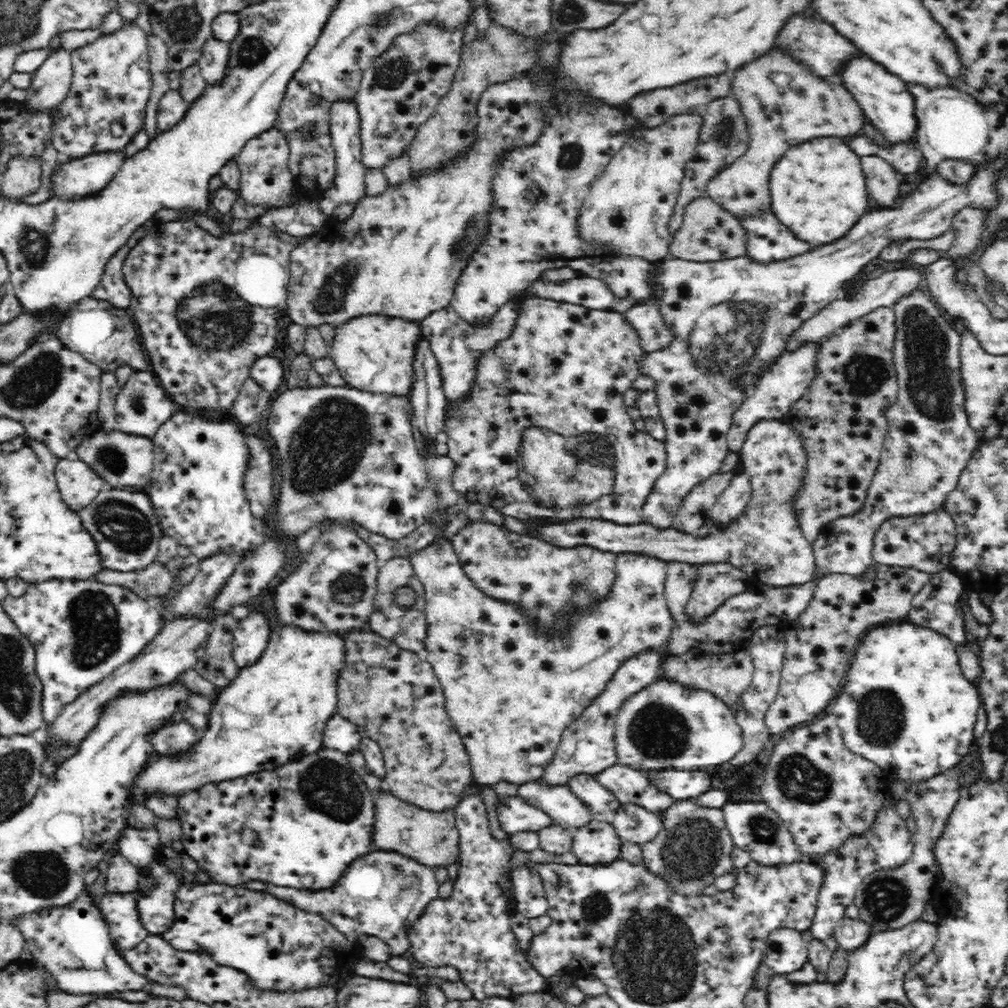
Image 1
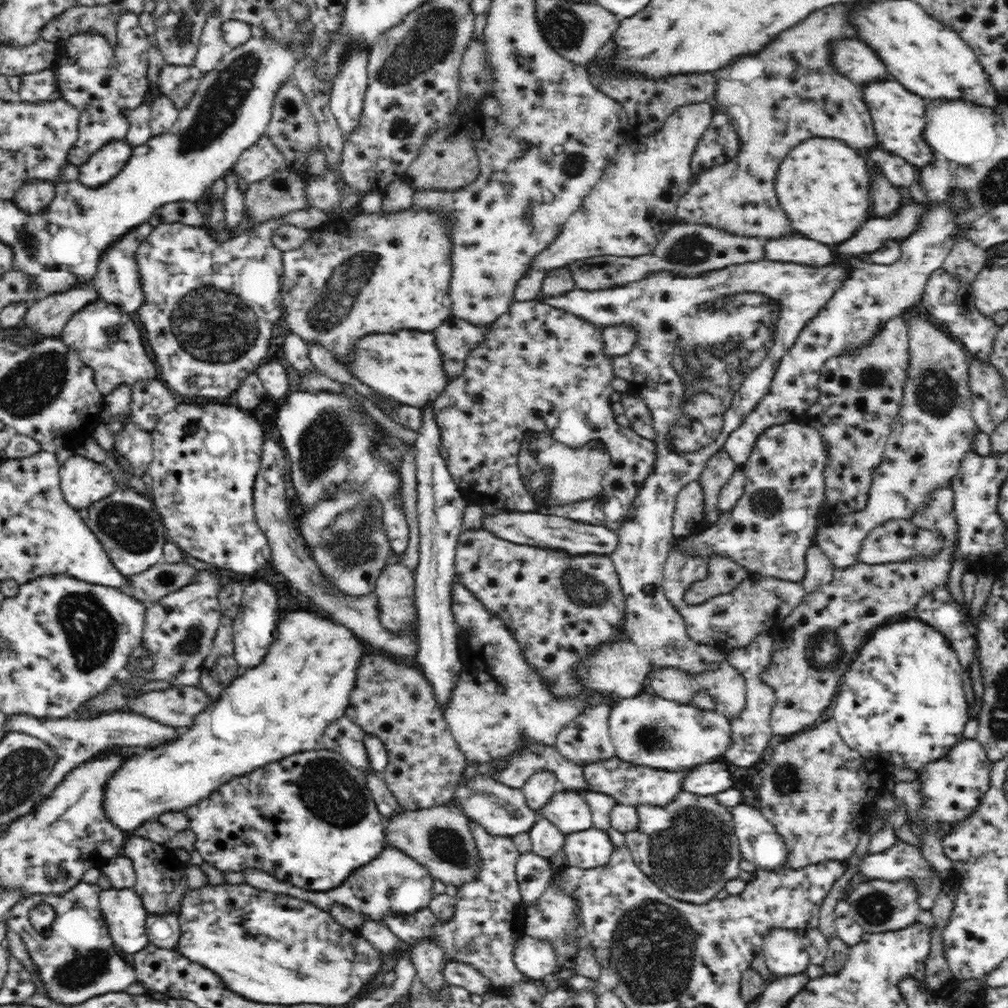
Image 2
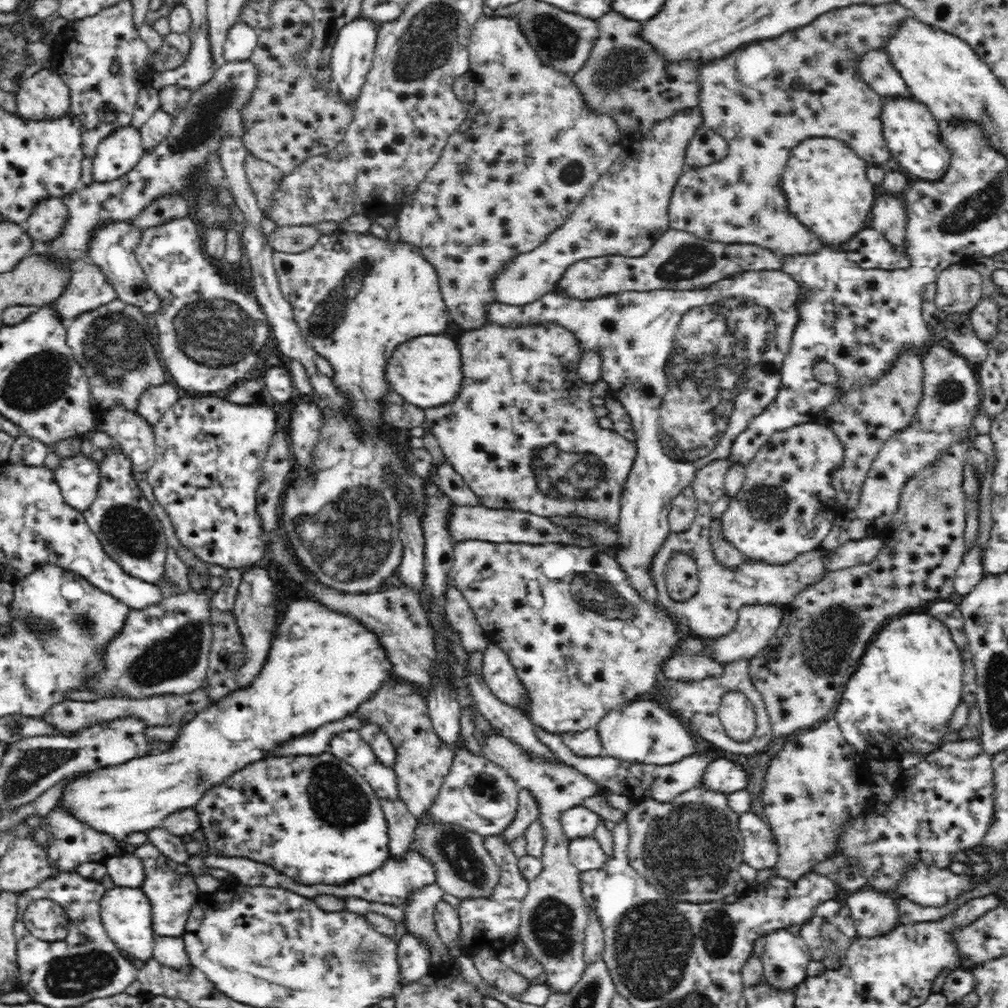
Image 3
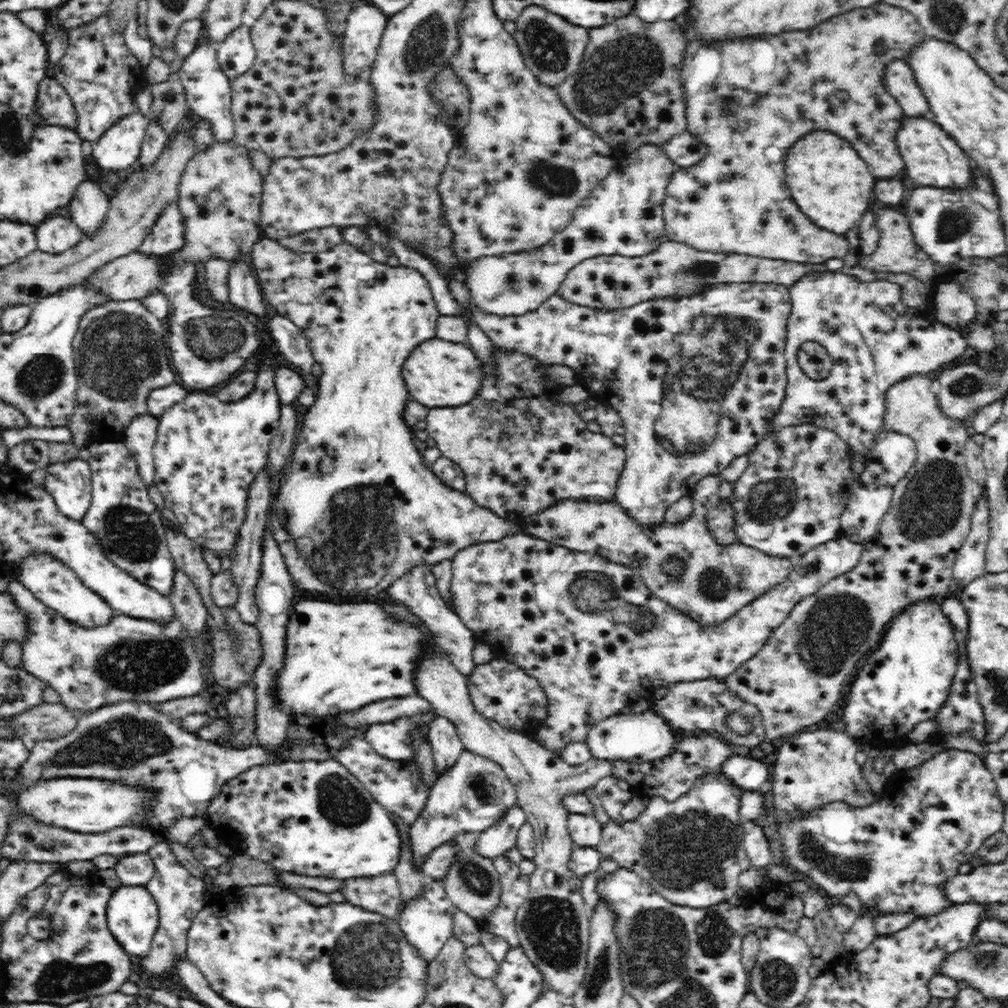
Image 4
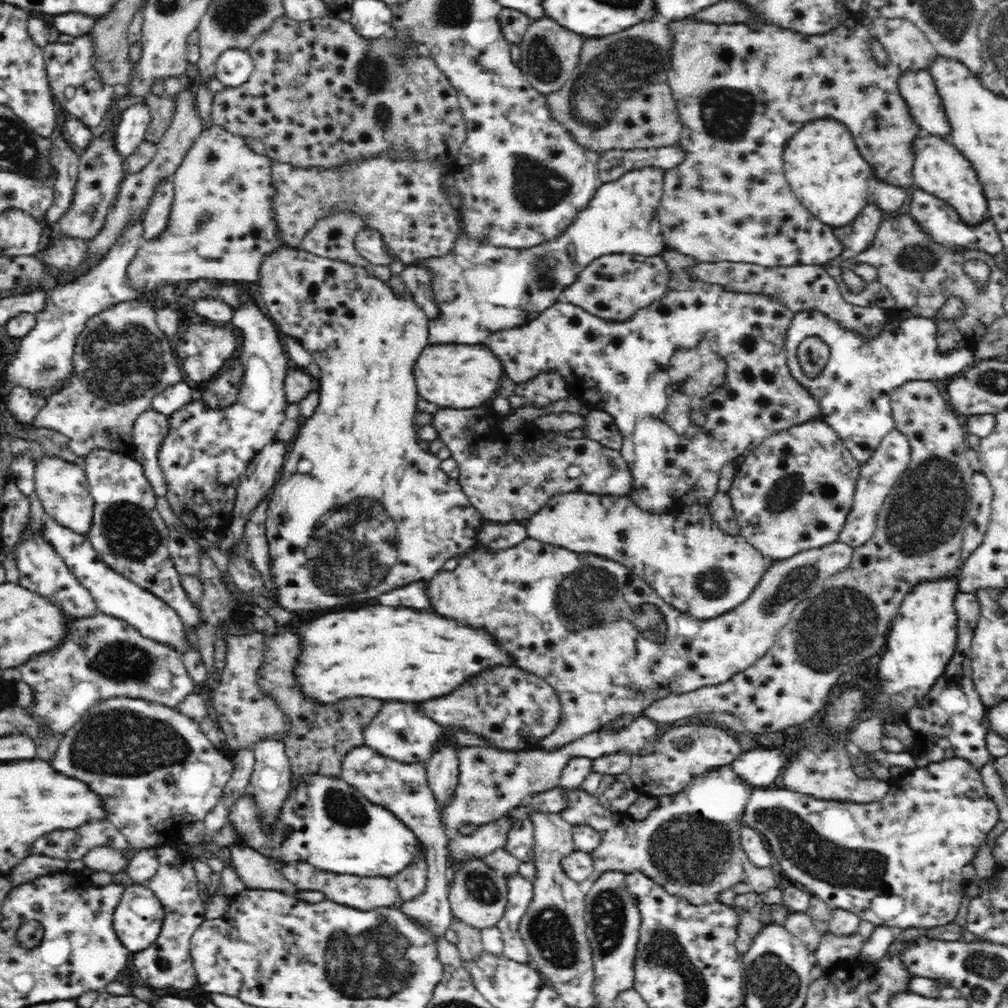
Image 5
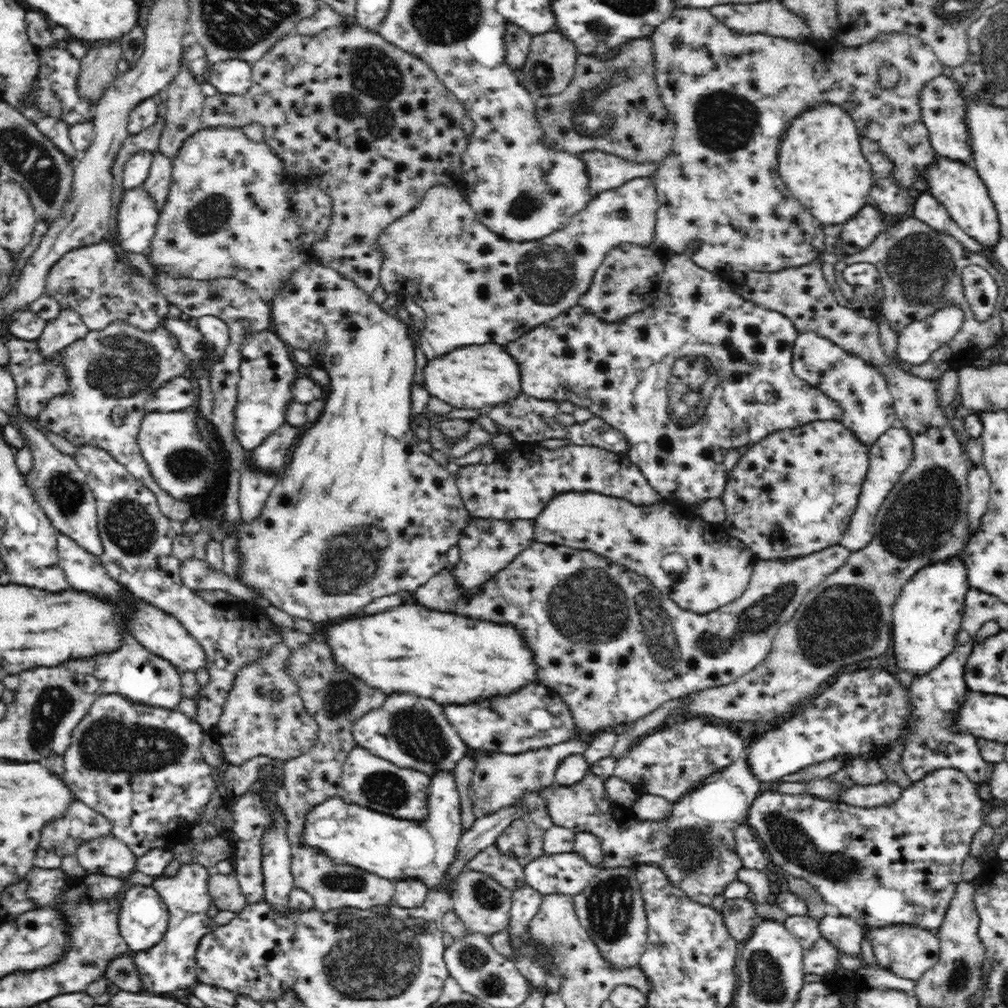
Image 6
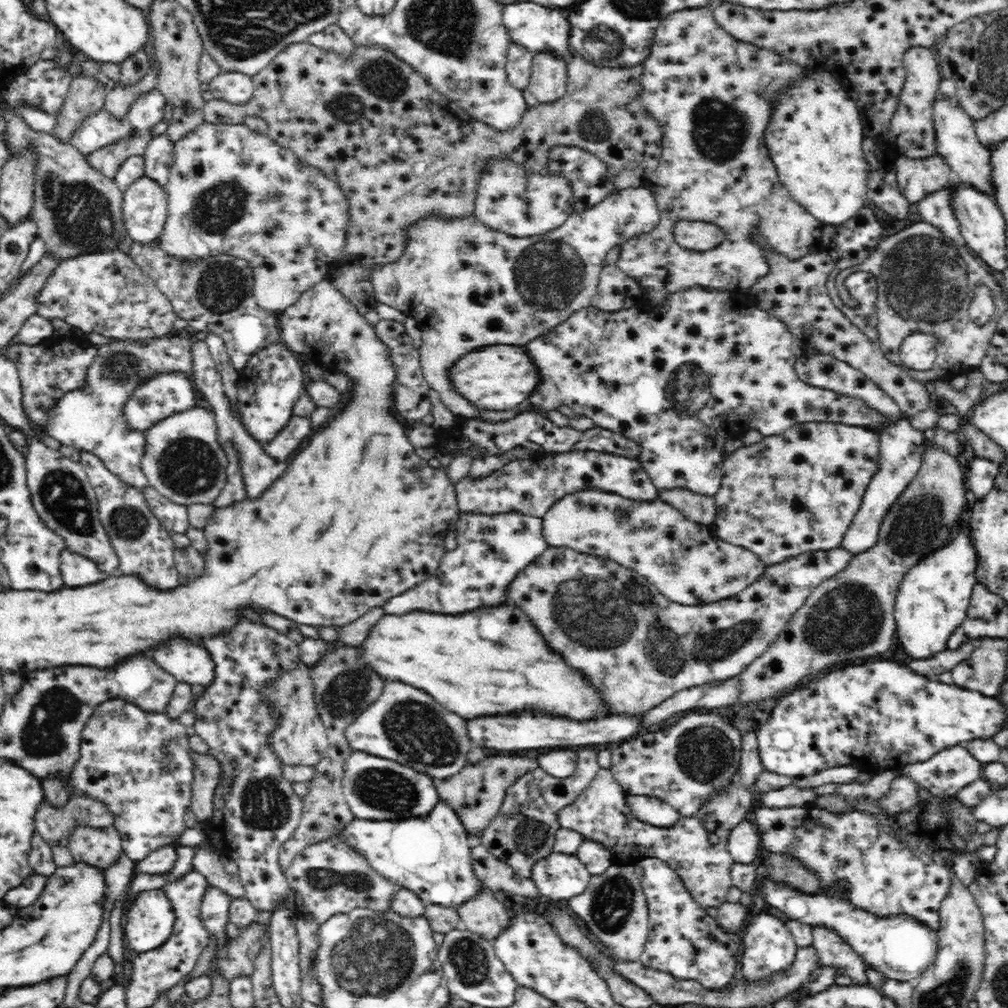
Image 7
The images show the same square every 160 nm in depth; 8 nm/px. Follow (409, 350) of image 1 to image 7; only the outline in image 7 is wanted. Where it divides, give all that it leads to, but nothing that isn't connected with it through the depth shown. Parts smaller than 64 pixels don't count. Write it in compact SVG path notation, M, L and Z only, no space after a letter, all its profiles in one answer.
M489 346L476 352L461 354L450 366L447 374L452 390L466 398L481 412L486 410L514 410L538 382L534 364L521 346Z

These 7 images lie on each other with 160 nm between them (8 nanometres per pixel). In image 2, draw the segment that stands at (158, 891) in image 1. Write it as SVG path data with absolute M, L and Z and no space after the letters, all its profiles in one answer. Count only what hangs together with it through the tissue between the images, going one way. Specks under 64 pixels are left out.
M172 909L165 913L147 913L145 927L150 943L162 948L176 948L180 934L179 913Z

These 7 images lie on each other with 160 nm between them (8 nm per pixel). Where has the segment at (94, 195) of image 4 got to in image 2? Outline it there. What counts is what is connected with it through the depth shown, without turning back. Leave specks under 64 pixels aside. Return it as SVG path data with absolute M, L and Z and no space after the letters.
M149 222L140 224L140 226L134 228L127 236L124 236L122 240L118 240L117 243L114 243L113 246L102 255L98 264L98 272L96 272L96 276L94 276L92 282L100 298L109 303L116 304L118 308L127 313L134 313L143 303L143 292L139 283L135 252L140 246L140 243L152 232L152 230L153 226Z

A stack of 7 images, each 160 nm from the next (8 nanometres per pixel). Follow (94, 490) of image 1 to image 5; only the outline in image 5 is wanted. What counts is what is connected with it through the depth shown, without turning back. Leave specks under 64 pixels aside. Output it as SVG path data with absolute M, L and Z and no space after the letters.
M42 458L35 465L35 492L42 503L45 514L56 519L62 526L74 529L87 536L93 515L94 501L84 467L73 461L59 458Z

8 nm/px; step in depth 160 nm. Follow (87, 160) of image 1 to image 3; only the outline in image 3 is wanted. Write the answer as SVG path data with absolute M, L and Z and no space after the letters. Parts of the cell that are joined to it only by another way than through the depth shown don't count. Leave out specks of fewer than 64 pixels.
M134 127L115 131L98 145L92 159L93 180L105 183L117 179L134 168L142 153L141 134Z

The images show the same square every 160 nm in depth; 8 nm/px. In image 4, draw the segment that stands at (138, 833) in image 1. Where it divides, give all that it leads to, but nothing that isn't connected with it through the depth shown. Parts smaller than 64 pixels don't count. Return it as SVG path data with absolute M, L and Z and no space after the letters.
M165 842L155 844L148 850L154 865L153 877L145 884L159 912L158 926L154 932L150 954L141 960L141 968L148 976L175 976L175 960L186 957L187 934L194 917L206 901L206 885L202 876L190 874L167 848Z

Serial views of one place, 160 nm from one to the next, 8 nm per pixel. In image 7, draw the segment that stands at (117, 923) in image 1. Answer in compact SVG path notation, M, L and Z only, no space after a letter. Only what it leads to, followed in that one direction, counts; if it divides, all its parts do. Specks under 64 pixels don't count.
M162 889L142 890L132 900L132 904L125 906L122 927L126 948L135 950L138 953L157 949L172 934L174 921L175 914L172 905Z

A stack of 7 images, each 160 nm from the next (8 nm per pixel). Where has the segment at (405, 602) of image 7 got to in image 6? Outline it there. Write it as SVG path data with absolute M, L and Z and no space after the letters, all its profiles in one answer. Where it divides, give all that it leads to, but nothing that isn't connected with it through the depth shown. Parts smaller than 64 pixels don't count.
M473 517L469 526L462 531L457 545L460 549L460 561L452 568L458 583L467 589L467 592L474 592L474 589L490 580L492 574L506 568L523 549L533 544L534 520L492 520Z

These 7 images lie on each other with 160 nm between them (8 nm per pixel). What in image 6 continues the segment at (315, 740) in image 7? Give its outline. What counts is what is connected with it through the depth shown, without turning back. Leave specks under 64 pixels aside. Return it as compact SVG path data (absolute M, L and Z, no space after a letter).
M283 641L275 642L271 648L236 670L234 684L214 726L214 738L222 746L227 764L240 765L255 756L285 761L308 750L315 739L317 722L303 707L297 695L298 687L288 675L290 663L286 660L291 649Z

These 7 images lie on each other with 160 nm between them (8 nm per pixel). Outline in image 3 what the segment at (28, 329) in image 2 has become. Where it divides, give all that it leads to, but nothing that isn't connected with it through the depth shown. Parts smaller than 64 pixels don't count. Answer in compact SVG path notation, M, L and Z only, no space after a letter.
M87 262L75 269L62 294L50 304L55 315L67 323L82 313L116 299L111 284L96 265Z

